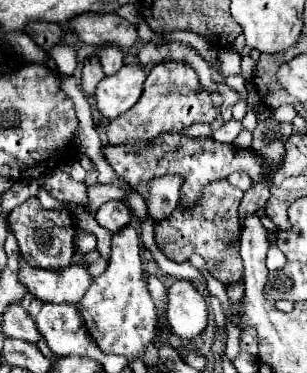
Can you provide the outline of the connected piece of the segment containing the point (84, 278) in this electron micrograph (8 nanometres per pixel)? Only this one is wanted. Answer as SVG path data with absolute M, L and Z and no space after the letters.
M94 250L84 256L84 264L70 264L68 268L52 272L32 268L20 256L20 282L24 282L26 290L42 302L78 304L92 282L86 266L96 258L100 258L100 254Z

